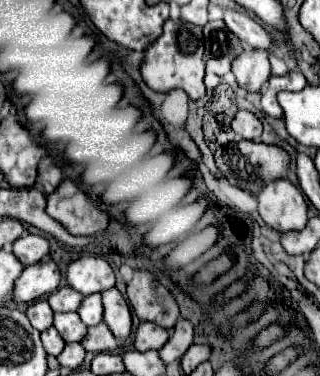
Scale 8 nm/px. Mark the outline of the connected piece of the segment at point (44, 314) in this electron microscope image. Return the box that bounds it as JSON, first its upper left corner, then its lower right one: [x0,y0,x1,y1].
[27,300,53,330]

